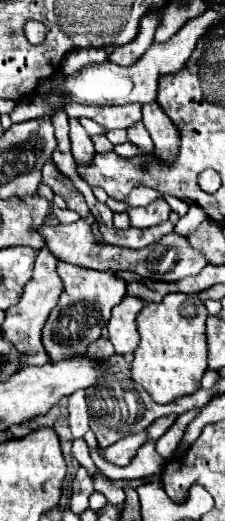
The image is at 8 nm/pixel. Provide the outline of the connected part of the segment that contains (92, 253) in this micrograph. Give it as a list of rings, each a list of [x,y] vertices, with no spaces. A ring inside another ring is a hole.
[[[91,216],[81,218],[75,224],[59,224],[57,228],[39,226],[37,230],[43,236],[49,252],[53,252],[61,260],[67,260],[67,262],[83,266],[83,268],[105,270],[105,272],[131,270],[149,280],[175,282],[175,280],[181,280],[187,276],[197,276],[207,266],[207,260],[199,252],[191,250],[191,246],[187,246],[187,238],[173,234],[173,232],[163,236],[159,244],[151,244],[143,250],[129,250],[129,248],[119,248],[119,246],[111,246],[111,244],[103,244],[103,246],[97,244],[91,234]]]

